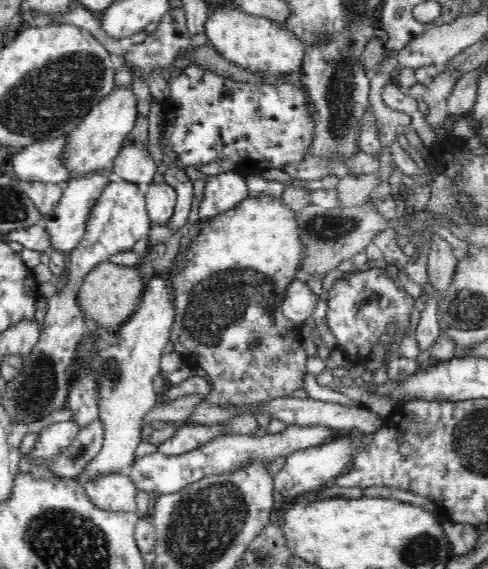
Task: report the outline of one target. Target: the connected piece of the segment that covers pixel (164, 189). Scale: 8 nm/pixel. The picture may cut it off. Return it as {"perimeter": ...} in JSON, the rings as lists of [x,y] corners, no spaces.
{"perimeter":[[[167,183],[151,184],[145,194],[147,211],[152,223],[165,224],[172,218],[176,204],[176,192]]]}

